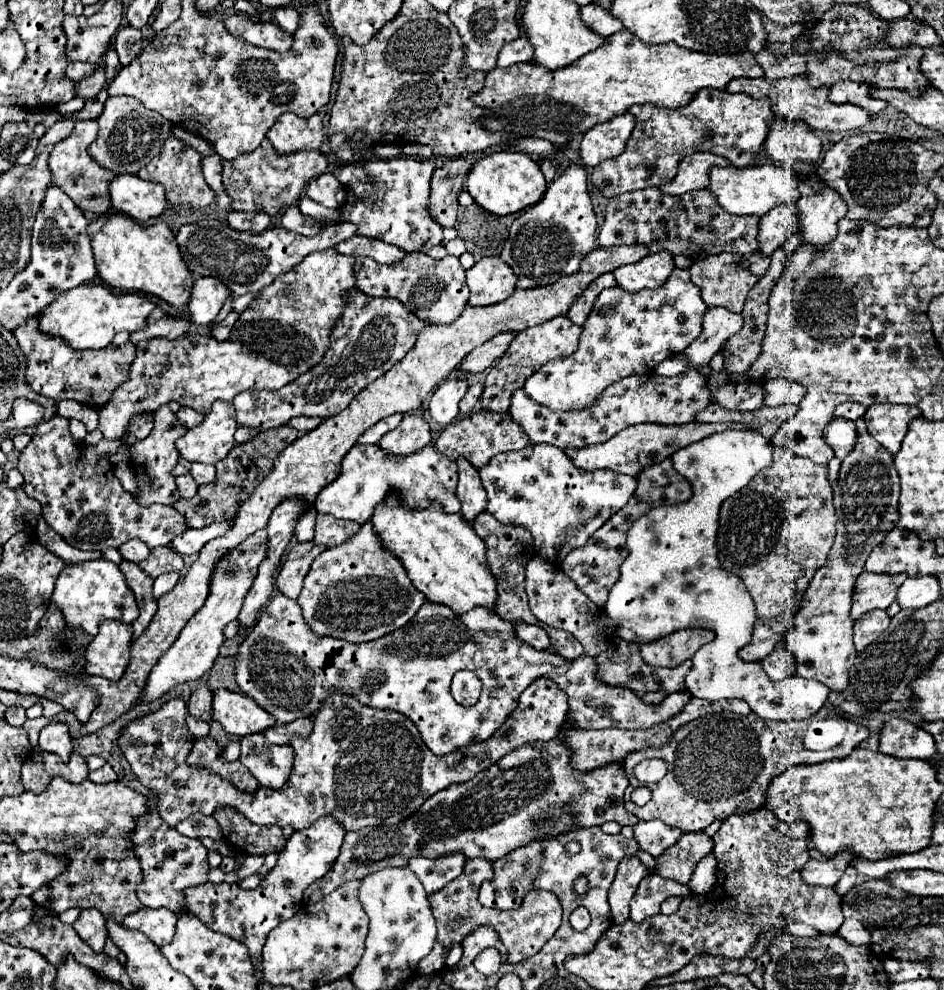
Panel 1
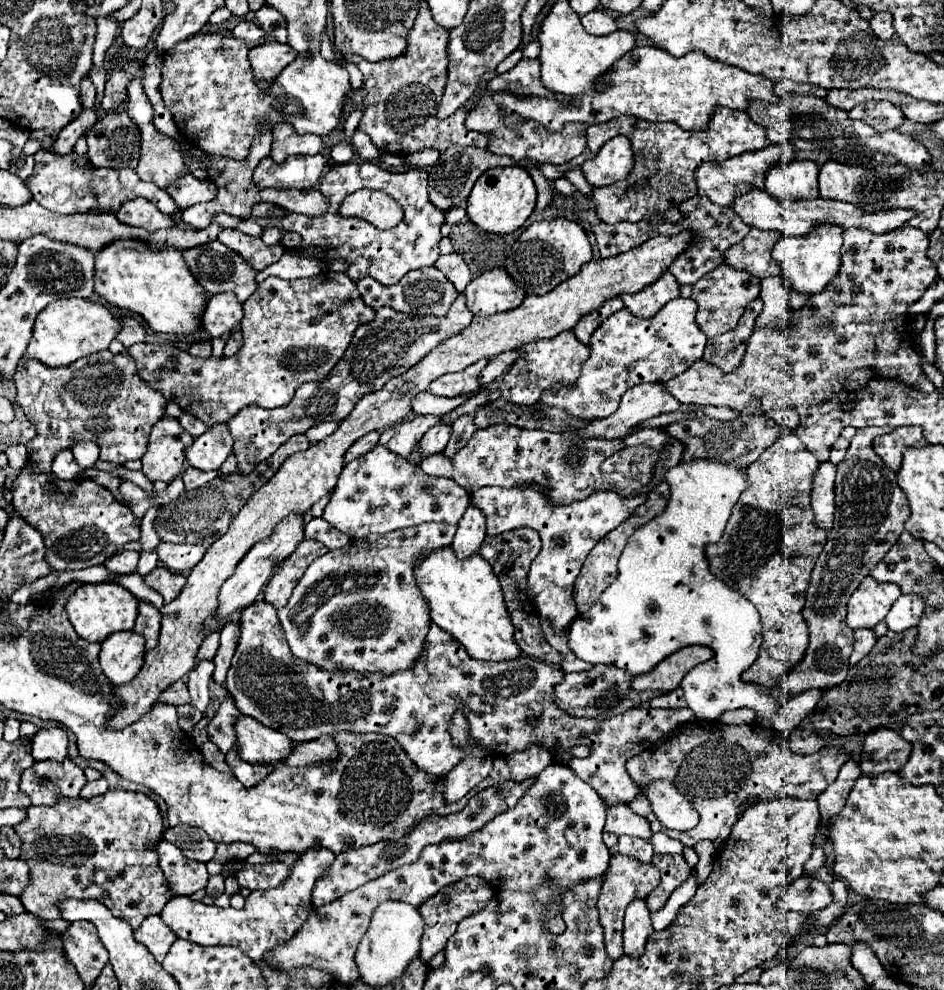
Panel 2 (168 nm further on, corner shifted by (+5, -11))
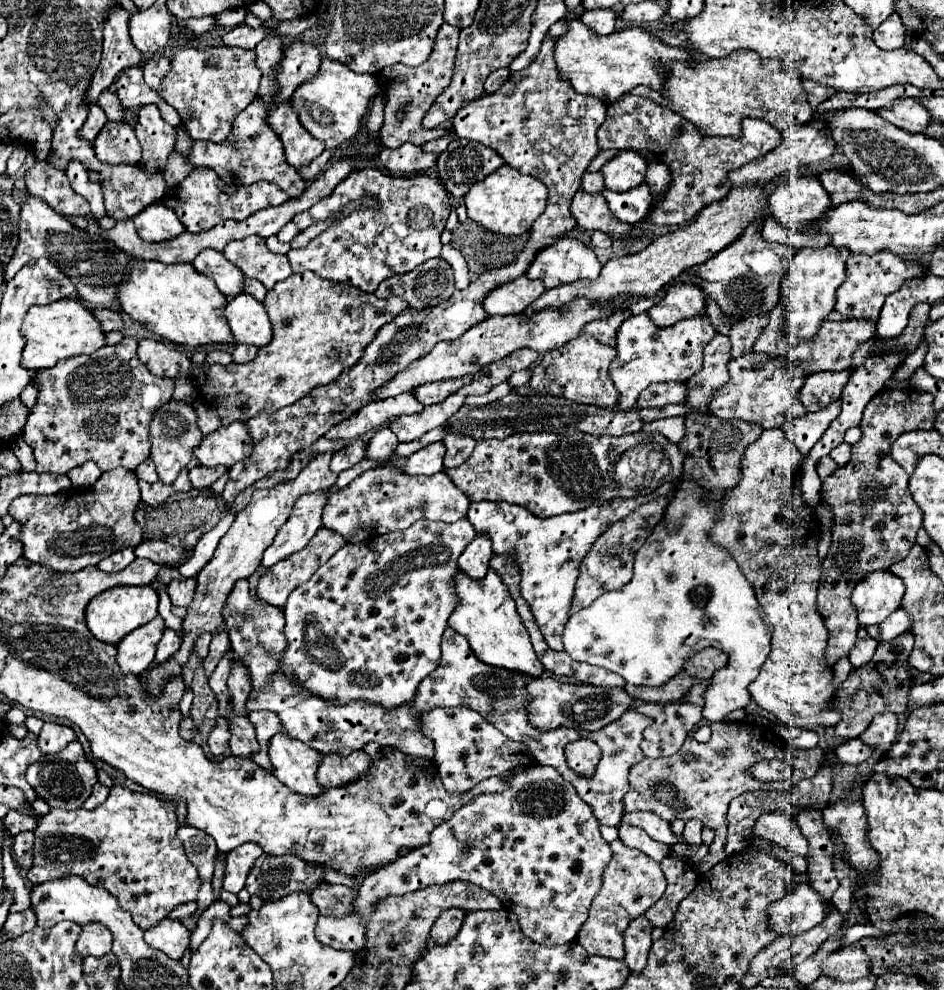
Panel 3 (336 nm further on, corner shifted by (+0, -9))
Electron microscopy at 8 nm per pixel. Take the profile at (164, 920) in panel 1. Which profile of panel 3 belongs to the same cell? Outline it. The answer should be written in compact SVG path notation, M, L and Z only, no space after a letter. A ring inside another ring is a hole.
M163 918L159 924L145 930L145 942L179 960L189 946L189 930L173 918Z

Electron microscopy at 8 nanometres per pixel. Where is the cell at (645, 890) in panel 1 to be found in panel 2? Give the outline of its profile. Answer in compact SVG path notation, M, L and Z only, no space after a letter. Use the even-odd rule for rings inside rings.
M634 900L624 918L624 954L638 958L644 952L648 936L654 932L650 924L650 910L644 900Z

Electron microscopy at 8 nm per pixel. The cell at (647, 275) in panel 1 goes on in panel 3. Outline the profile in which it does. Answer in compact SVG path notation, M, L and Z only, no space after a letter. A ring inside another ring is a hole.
M683 282L671 284L669 290L663 294L663 298L653 308L647 310L649 318L661 328L703 312L705 312L705 292L699 286Z

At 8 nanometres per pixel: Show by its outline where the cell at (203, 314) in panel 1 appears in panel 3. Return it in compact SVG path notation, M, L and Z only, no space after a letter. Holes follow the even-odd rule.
M237 294L231 298L223 316L229 322L235 344L253 344L261 348L271 340L271 322L263 302L251 298L249 294Z

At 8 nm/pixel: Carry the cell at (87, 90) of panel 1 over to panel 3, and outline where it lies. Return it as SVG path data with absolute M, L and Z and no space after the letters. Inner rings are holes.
M141 66L123 70L123 74L115 82L115 88L117 88L115 94L125 110L139 108L143 104L159 104L163 100L143 82L143 68Z

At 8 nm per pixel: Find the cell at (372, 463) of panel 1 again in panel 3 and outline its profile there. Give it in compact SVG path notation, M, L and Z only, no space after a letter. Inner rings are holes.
M389 428L379 430L367 444L367 458L381 460L379 466L357 476L345 490L331 492L323 508L323 526L341 534L347 542L361 542L373 534L387 534L395 530L405 530L417 520L441 520L457 522L467 516L471 500L451 484L445 472L433 476L407 476L401 468L393 464L393 452L397 448L397 438Z

